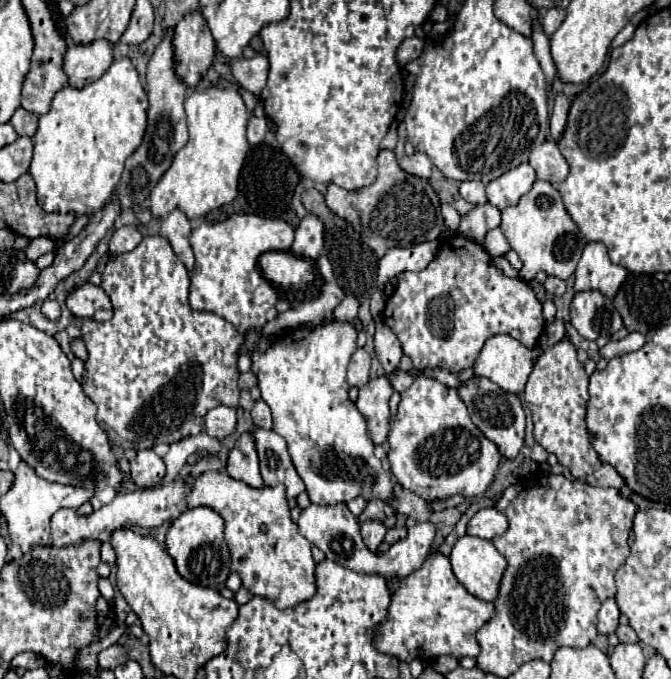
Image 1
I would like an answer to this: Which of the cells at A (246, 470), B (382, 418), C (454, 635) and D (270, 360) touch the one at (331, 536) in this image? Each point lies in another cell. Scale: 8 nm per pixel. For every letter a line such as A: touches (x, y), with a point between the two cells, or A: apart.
A: apart
B: apart
C: touches (417, 568)
D: touches (329, 505)

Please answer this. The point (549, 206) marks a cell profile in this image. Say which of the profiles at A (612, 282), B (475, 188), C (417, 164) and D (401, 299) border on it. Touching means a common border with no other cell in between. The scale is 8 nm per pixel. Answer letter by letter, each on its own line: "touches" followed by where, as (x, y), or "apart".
A: touches (580, 258)
B: apart
C: apart
D: touches (523, 280)

